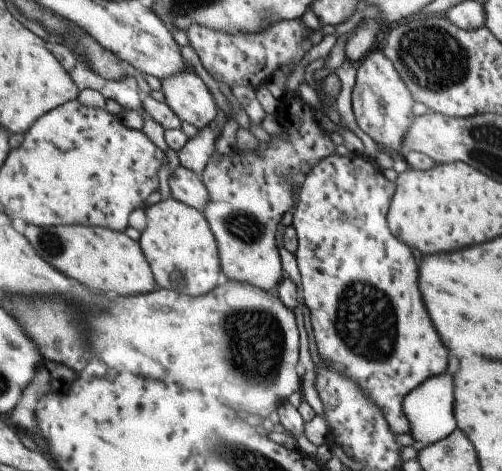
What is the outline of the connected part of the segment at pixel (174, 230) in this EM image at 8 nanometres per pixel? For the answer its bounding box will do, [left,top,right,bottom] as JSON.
[137,197,220,296]

